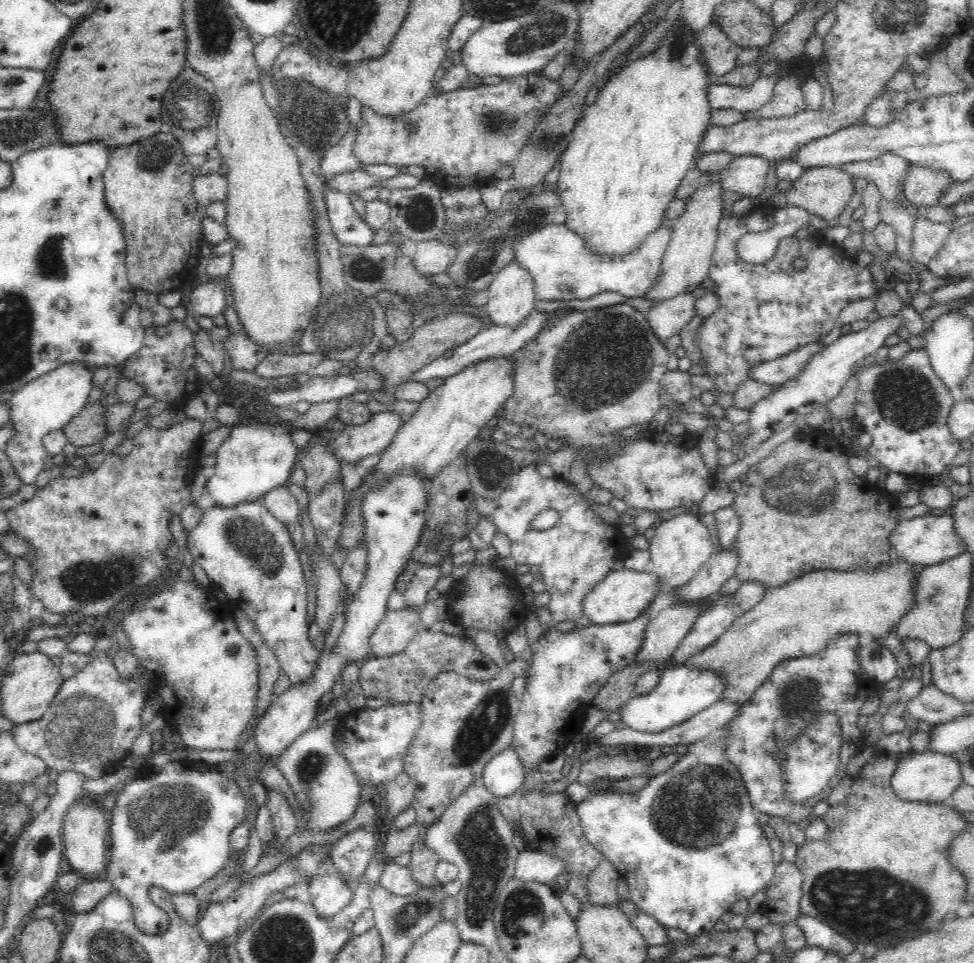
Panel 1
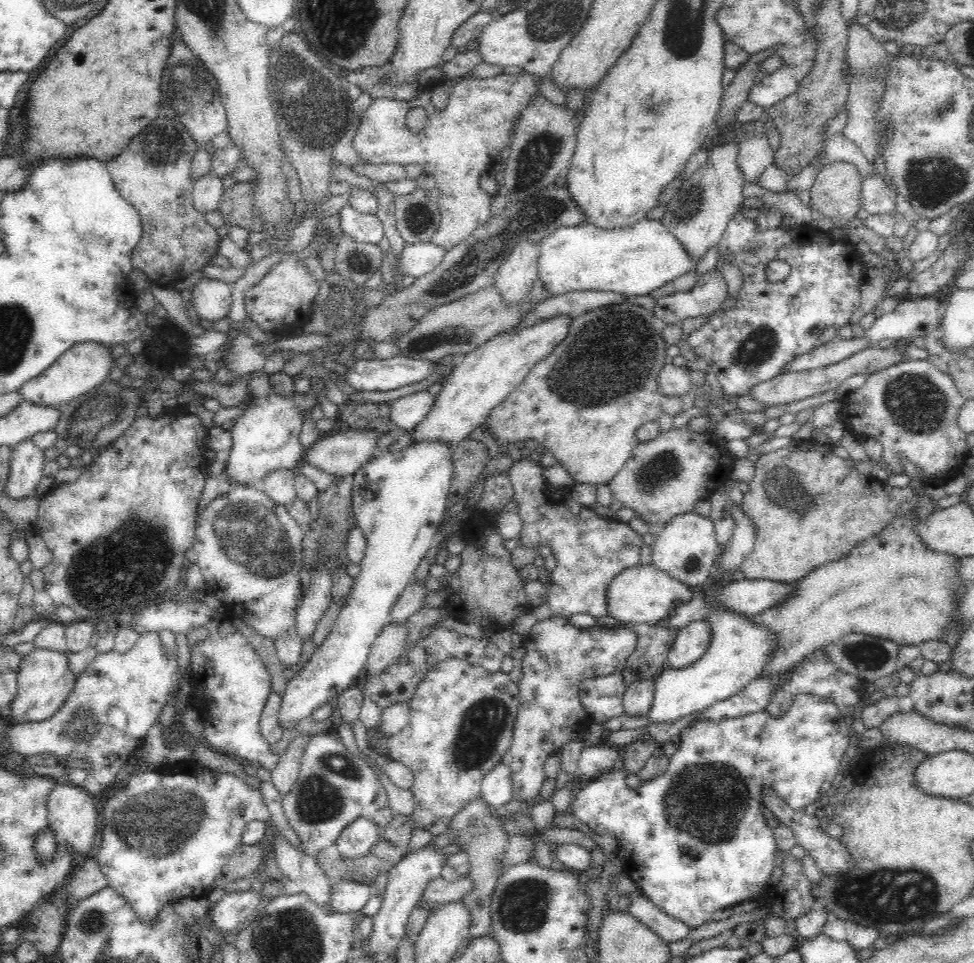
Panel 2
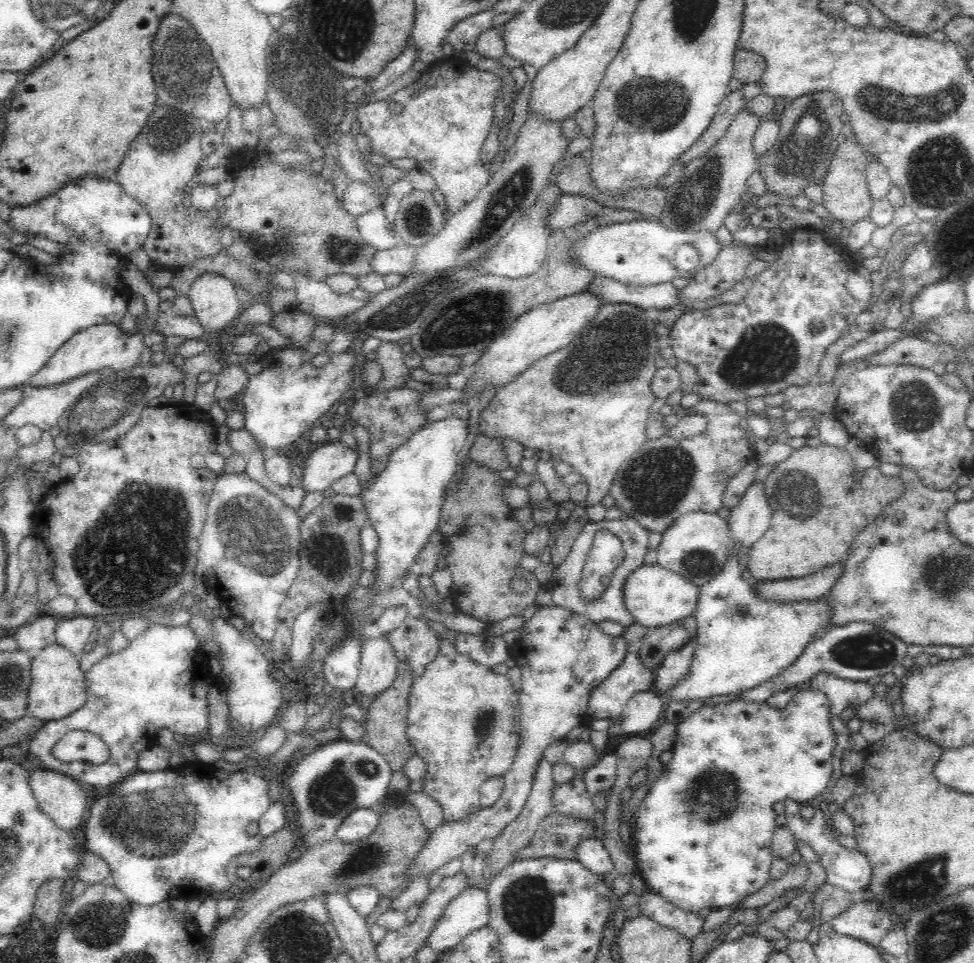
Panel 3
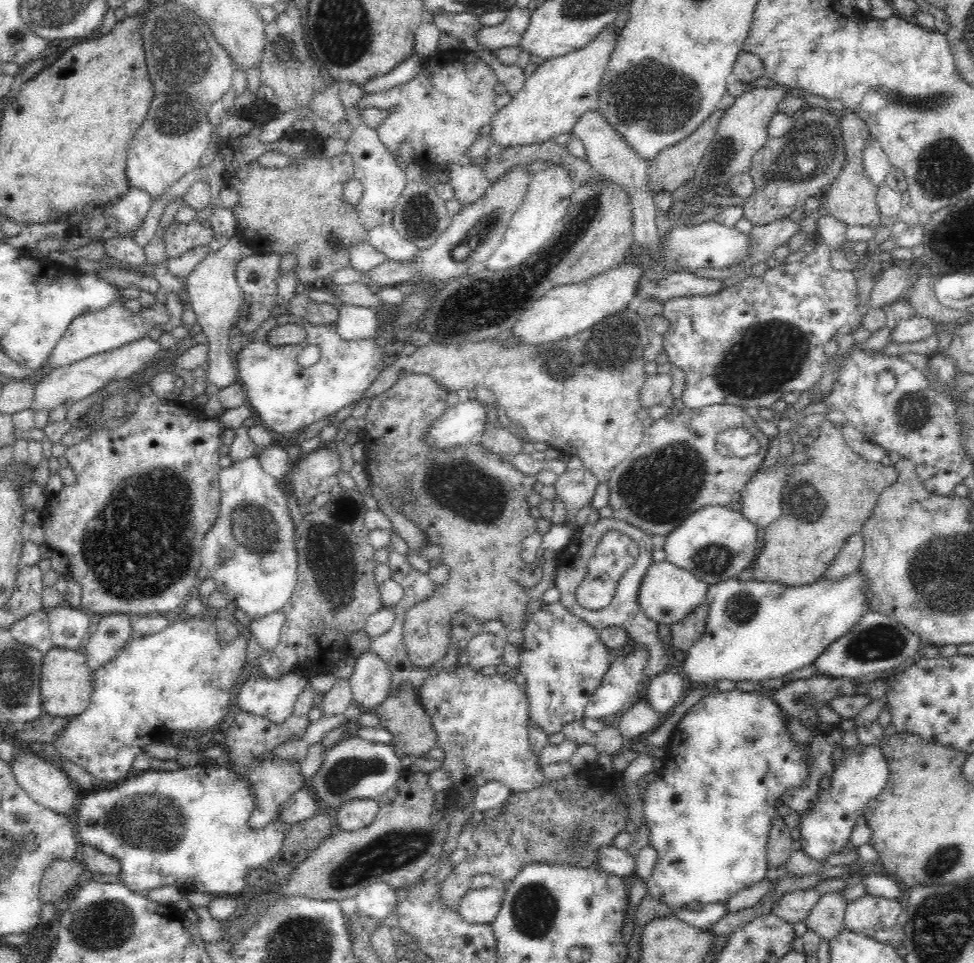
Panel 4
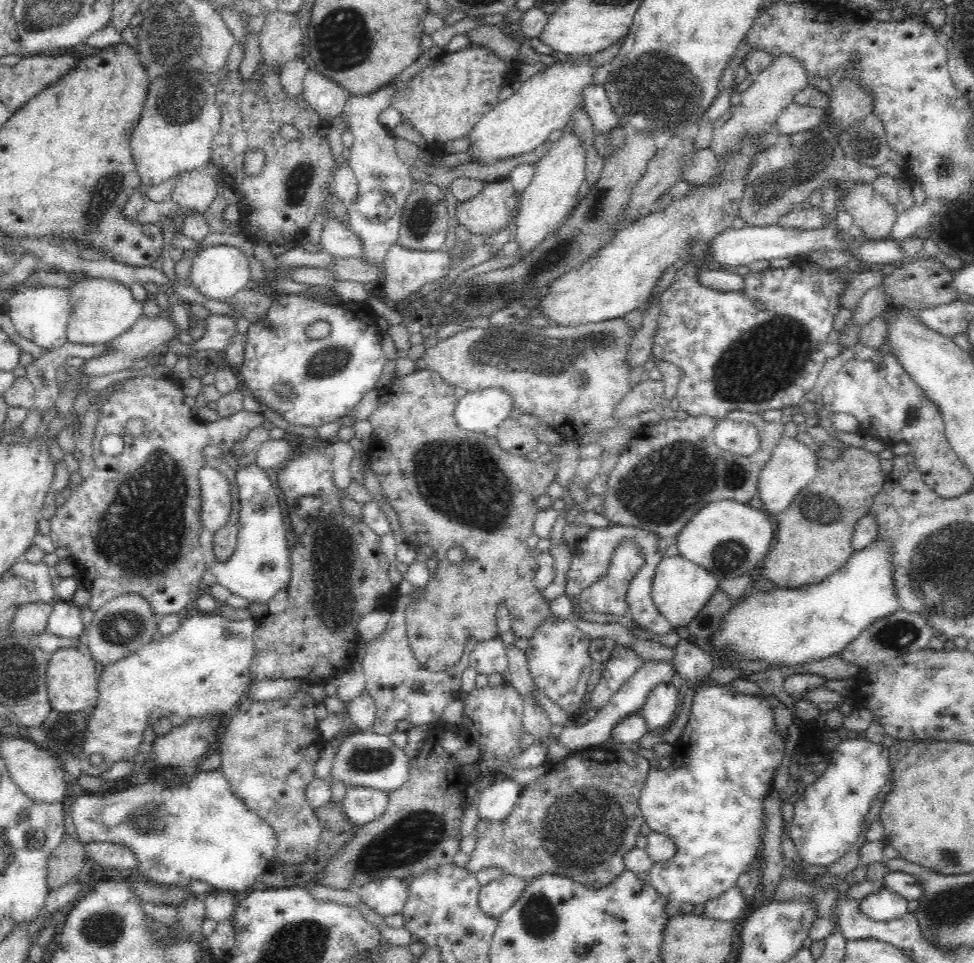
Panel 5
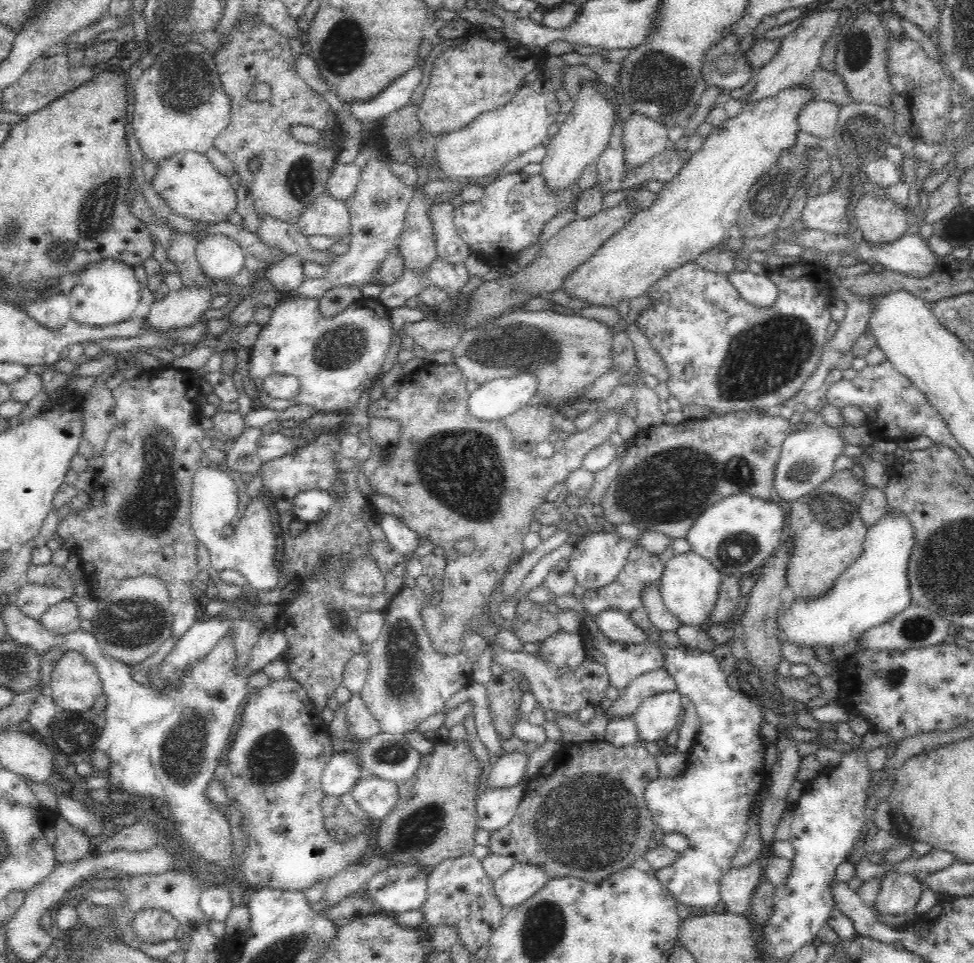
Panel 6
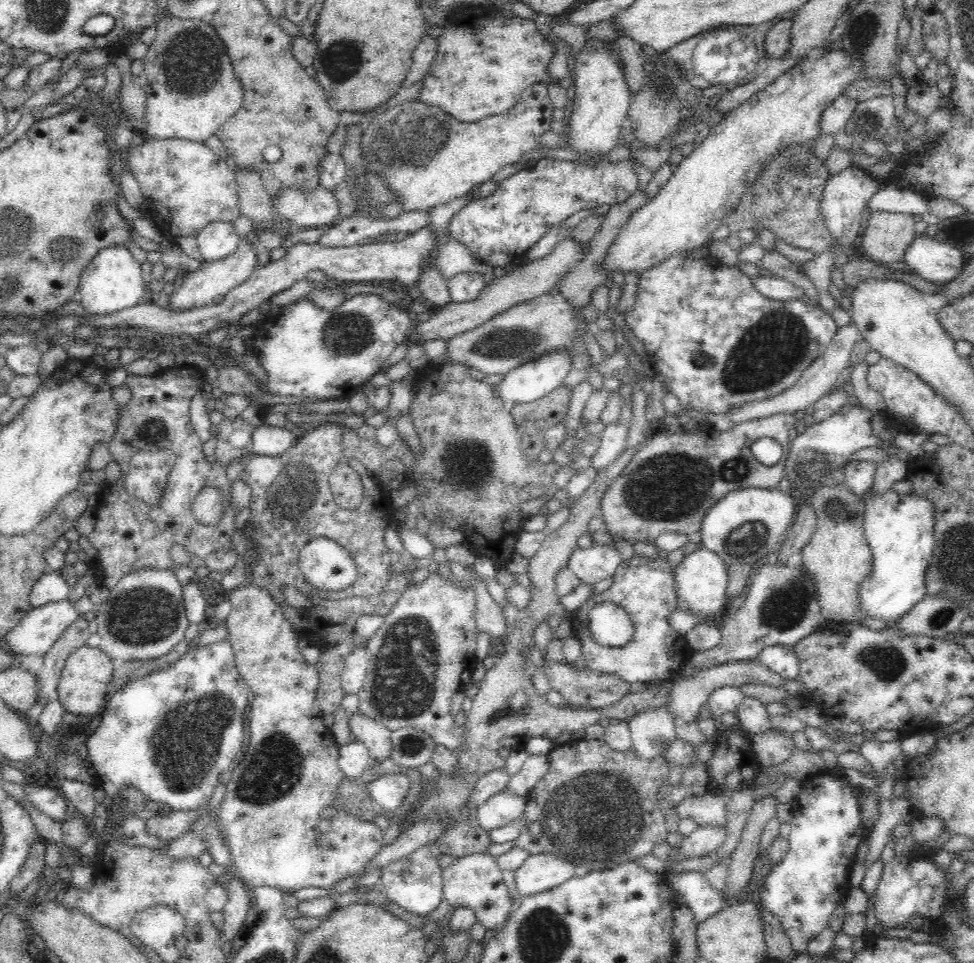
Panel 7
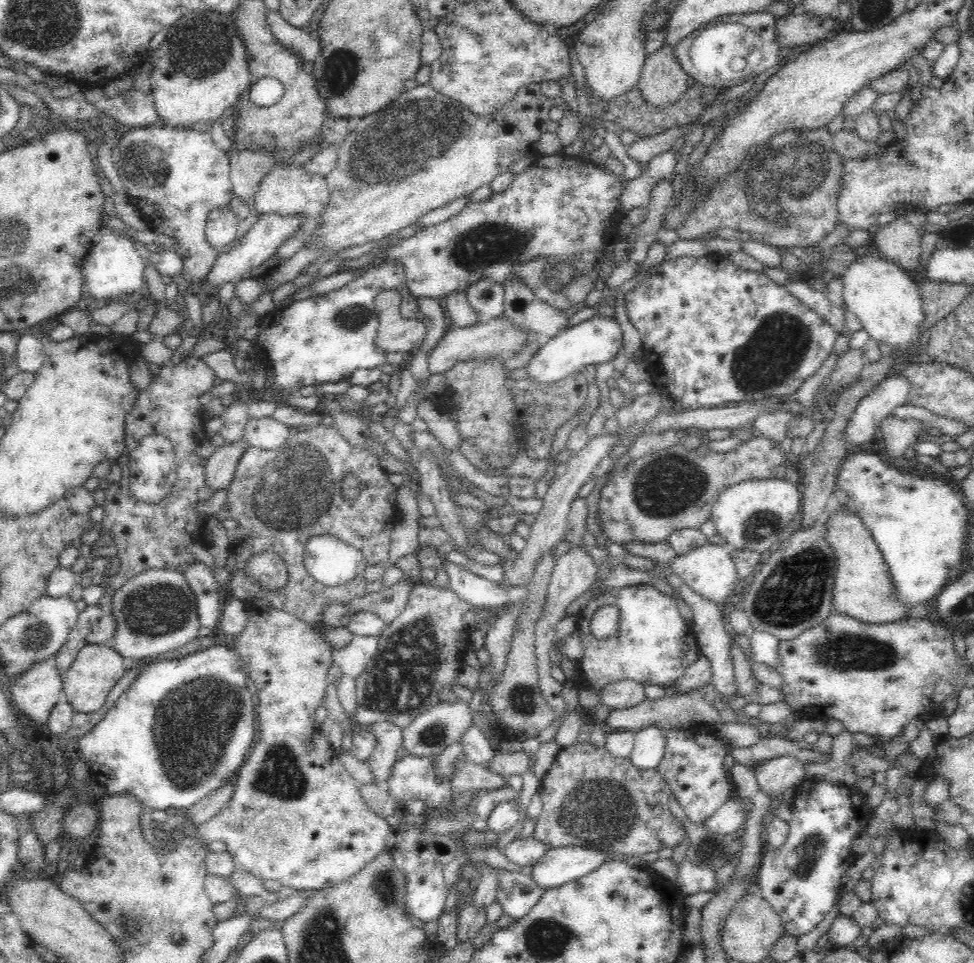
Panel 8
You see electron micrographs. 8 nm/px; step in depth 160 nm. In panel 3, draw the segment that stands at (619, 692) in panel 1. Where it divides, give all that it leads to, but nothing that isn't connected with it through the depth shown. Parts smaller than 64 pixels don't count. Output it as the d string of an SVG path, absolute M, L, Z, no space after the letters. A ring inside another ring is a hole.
M689 617L659 628L648 627L644 638L634 643L633 649L636 650L644 667L656 670L669 653L679 650L692 638L696 638L696 632L696 620Z

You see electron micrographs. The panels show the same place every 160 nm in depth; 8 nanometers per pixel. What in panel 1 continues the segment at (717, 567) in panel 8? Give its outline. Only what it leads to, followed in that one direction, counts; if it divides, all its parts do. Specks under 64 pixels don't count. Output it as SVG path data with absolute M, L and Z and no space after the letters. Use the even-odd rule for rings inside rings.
M620 566L608 572L604 579L583 599L583 616L591 624L603 625L626 623L640 617L645 609L659 596L662 588L659 577L651 571L637 572Z

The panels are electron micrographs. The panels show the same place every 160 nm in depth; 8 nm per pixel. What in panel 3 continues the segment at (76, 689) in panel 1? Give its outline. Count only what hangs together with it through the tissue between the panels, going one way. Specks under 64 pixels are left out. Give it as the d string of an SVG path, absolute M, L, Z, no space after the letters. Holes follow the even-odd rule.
M151 623L144 633L141 633L137 638L130 641L127 648L124 648L121 652L116 652L112 654L108 654L105 658L102 658L100 661L96 662L90 667L88 672L85 672L84 676L86 677L86 702L84 706L82 706L79 710L73 711L71 714L68 714L65 718L57 719L56 721L46 721L45 724L34 734L30 734L28 738L26 738L28 743L28 753L32 754L32 756L36 756L40 762L42 762L42 766L44 769L56 771L58 773L66 774L71 776L72 778L77 779L80 784L88 785L88 786L96 786L96 788L100 786L108 787L112 785L118 784L118 782L126 777L131 770L137 767L138 754L142 752L142 750L146 749L148 745L154 742L157 738L158 729L168 728L172 730L172 732L178 732L181 735L192 736L194 734L201 734L203 730L207 730L208 725L208 710L207 710L207 701L206 701L206 685L210 681L214 681L214 677L209 669L209 661L211 657L209 657L206 653L204 653L200 646L198 646L198 642L191 630L190 627L183 625L178 627L169 627L161 624ZM70 731L86 731L100 737L104 744L108 745L109 748L109 756L105 763L93 765L92 763L88 763L87 761L74 761L74 762L62 762L56 760L56 758L50 755L52 748L54 748L55 744L59 741L59 738L62 738L64 735L67 735Z

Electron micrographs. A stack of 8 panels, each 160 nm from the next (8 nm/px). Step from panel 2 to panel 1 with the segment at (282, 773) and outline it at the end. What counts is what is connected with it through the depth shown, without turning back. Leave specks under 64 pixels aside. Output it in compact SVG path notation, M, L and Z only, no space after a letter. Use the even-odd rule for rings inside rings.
M267 791L265 805L271 812L274 840L272 842L261 842L262 852L260 858L275 854L281 848L281 845L286 842L286 839L292 836L297 828L300 828L294 811L288 807L282 793Z

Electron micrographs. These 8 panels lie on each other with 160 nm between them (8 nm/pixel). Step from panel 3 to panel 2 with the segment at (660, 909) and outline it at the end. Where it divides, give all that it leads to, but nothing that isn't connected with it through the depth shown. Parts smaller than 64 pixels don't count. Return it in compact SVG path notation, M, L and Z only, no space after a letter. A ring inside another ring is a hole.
M638 890L629 895L628 912L642 924L648 926L662 941L676 942L686 938L689 928L686 923L670 917L658 909L650 899L644 897Z

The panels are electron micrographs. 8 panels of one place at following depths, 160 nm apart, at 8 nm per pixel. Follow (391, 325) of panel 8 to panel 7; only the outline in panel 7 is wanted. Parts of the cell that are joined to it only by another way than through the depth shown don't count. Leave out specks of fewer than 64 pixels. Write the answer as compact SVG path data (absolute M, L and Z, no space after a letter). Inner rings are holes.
M572 236L559 239L555 248L547 255L524 266L516 266L500 278L493 279L492 282L486 281L484 288L478 292L478 296L474 300L463 303L451 302L444 305L441 310L429 315L426 320L422 320L410 330L408 341L412 344L420 344L424 340L454 338L457 334L475 329L495 317L496 314L500 314L518 303L532 300L551 291L573 269L573 266L585 257L587 250L590 250L590 246L592 246L592 242L589 242L588 245L582 247L578 241L572 239Z

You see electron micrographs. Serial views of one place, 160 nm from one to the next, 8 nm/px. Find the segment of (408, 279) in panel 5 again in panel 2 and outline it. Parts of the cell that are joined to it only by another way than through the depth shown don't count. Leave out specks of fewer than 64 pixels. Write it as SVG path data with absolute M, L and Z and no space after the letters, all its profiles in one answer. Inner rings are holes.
M346 203L337 212L342 236L357 242L377 244L384 238L384 228L377 215L362 214Z

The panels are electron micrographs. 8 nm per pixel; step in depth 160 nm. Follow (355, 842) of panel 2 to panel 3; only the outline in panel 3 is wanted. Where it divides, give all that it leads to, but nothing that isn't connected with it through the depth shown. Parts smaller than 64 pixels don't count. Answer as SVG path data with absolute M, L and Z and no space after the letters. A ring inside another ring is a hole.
M359 808L352 811L340 824L334 838L342 843L367 839L379 823L379 812L376 808Z

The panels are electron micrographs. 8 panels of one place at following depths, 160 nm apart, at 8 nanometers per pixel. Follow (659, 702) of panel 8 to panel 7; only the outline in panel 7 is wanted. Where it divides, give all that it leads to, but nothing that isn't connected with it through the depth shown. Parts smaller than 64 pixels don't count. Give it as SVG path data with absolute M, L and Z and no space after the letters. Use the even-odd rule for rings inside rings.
M757 659L738 660L734 662L725 662L724 664L716 664L710 667L704 667L695 672L692 677L685 679L675 678L675 683L669 692L668 709L674 717L682 716L686 722L694 722L700 714L700 709L707 702L708 695L712 690L726 685L766 685L776 688L785 688L786 678L782 678L779 674L772 672Z

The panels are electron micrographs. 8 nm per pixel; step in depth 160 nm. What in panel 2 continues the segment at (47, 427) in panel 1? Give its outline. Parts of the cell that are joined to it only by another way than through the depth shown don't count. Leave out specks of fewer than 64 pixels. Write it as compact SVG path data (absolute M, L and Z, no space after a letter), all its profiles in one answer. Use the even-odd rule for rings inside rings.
M84 341L62 353L62 356L59 356L56 362L49 366L50 368L44 370L44 373L36 378L32 378L30 382L24 383L18 392L24 401L61 410L73 398L78 398L107 381L111 366L113 363L108 347L98 345L94 341ZM31 438L12 447L5 494L16 500L33 495L38 482L45 475L44 461L44 450L38 448Z

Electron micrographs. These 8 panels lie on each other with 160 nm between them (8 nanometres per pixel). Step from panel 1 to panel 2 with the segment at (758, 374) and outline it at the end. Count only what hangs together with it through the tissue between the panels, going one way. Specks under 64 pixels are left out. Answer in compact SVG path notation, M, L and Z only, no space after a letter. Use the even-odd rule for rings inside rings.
M834 336L832 340L826 344L820 344L816 348L812 348L806 354L799 354L792 358L792 362L788 362L784 366L785 372L804 372L804 370L814 370L822 368L829 364L836 364L852 354L866 348L864 339L849 339Z

